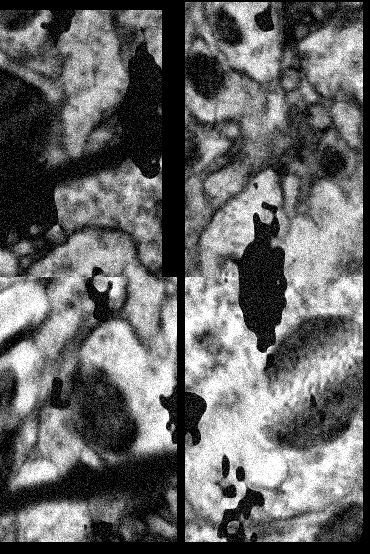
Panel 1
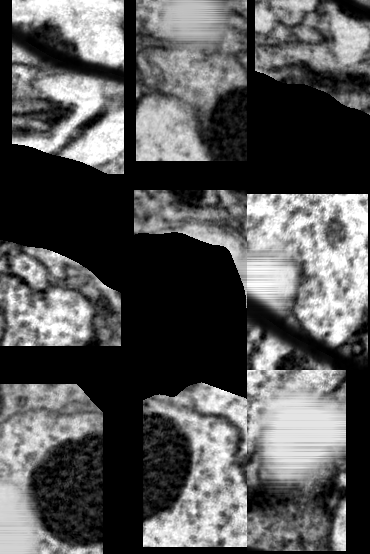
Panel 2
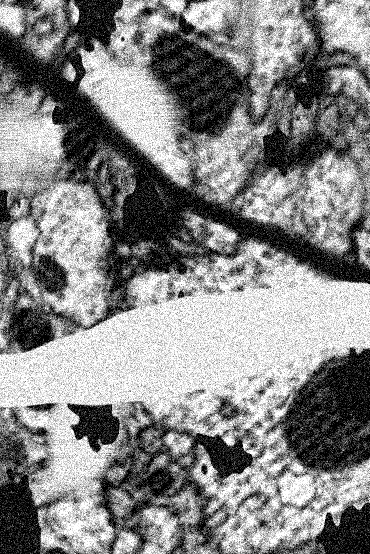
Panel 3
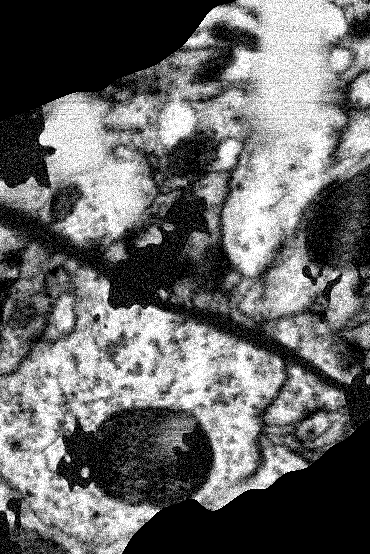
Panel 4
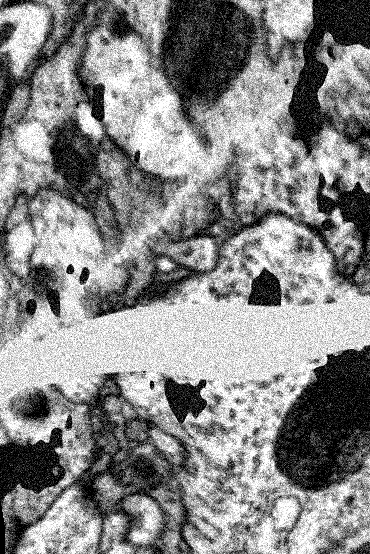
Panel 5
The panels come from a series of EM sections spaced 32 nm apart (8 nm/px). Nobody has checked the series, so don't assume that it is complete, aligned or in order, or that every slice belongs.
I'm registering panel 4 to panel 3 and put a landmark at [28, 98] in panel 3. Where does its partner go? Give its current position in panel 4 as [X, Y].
[198, 84]

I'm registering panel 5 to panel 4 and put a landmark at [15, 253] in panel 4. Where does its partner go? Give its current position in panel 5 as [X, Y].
[91, 452]

